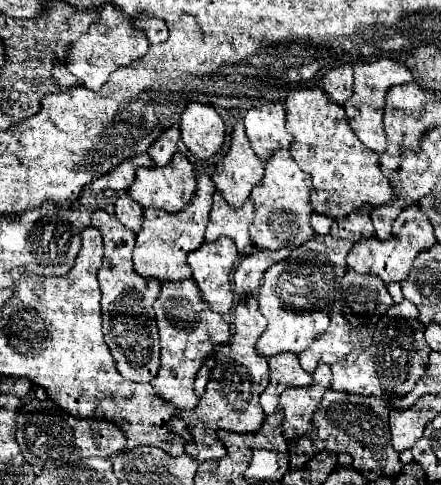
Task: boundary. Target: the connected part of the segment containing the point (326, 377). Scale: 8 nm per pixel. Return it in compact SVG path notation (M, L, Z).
M321 362L313 374L313 384L309 388L287 388L281 394L281 410L285 414L283 438L287 442L305 438L315 432L311 418L325 390L329 388L329 382L331 382L331 368Z

